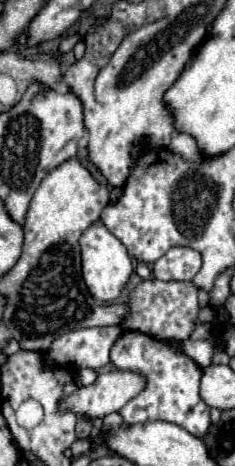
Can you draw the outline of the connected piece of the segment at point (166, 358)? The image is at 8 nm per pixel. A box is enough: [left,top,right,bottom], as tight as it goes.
[111,331,211,437]

